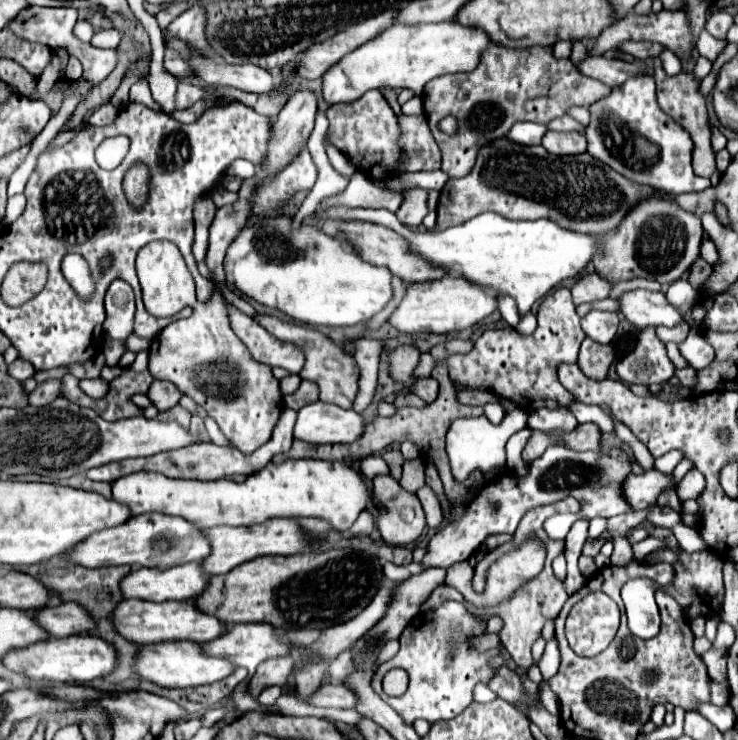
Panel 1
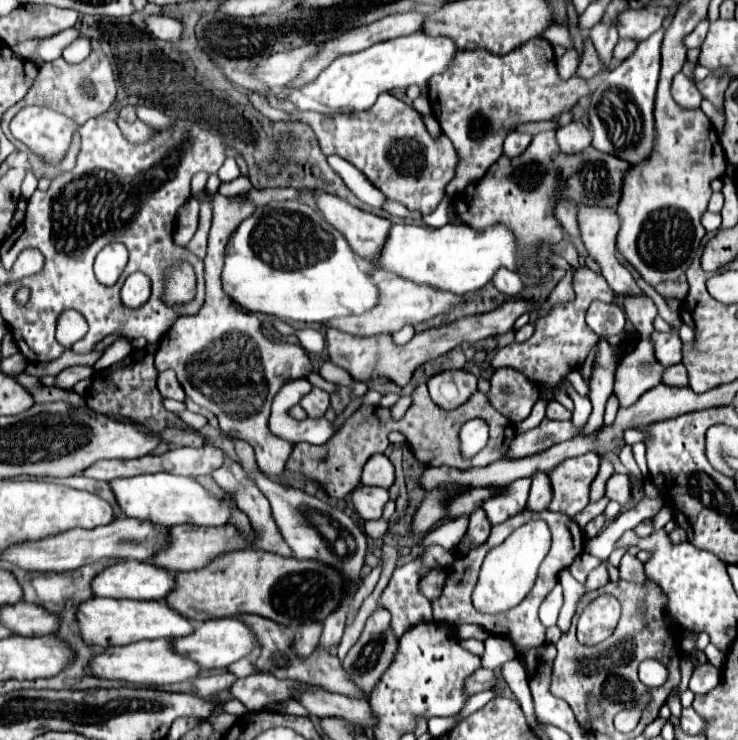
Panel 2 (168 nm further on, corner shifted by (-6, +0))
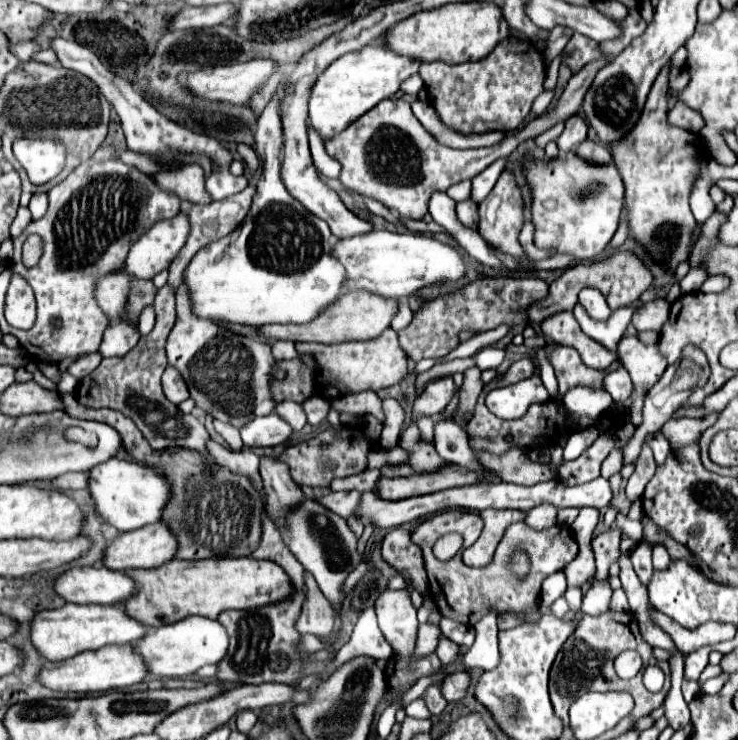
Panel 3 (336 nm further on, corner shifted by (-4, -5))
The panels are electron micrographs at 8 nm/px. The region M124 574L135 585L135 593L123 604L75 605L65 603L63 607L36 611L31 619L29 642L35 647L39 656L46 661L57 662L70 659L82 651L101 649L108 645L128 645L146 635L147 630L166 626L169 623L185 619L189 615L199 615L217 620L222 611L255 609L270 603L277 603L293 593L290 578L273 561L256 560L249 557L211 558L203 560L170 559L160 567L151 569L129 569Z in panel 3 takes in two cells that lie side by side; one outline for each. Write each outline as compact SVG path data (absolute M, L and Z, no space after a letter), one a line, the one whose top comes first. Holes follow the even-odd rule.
M251 556L203 560L174 558L160 567L123 572L135 585L135 593L123 602L123 609L147 630L166 626L189 615L217 620L222 611L254 610L283 601L293 593L290 578L282 568L273 561L256 560Z
M65 603L60 608L36 611L30 623L29 642L44 660L57 662L70 659L82 651L101 649L108 645L134 644L146 632L147 627L126 615L121 604Z

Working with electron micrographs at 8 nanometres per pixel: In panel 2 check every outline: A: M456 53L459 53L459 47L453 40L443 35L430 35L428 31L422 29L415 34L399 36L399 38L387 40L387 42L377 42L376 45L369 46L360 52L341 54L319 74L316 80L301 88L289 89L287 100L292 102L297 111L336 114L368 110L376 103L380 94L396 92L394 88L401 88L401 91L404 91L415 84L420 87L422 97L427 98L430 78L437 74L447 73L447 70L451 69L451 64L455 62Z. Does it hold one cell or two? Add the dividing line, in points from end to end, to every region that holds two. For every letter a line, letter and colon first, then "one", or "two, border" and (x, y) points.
A: one

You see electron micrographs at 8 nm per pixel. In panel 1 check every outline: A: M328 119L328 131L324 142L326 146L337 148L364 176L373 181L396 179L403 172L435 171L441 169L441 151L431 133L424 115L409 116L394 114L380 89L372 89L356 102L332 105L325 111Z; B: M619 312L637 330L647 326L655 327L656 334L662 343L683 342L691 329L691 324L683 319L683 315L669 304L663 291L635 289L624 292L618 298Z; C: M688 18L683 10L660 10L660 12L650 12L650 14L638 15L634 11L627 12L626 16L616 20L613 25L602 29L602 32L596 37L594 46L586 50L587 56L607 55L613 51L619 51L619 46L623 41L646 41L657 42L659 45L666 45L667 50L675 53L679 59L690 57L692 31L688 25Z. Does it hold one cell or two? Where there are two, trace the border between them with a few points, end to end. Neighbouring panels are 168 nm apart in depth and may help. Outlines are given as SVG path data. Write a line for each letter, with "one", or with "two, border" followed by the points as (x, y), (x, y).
A: two, border (399, 117), (398, 126), (401, 134), (398, 142), (405, 155), (402, 172)
B: two, border (683, 320), (672, 326), (659, 325), (655, 327)
C: one

